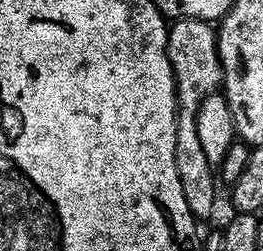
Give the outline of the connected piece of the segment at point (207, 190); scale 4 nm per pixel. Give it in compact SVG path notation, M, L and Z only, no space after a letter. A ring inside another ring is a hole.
M175 19L168 27L168 61L174 70L176 97L178 98L178 116L176 117L176 173L180 173L180 186L184 189L184 201L192 209L195 219L205 221L214 211L214 183L216 175L208 157L204 157L204 148L200 145L200 136L196 133L196 113L204 97L215 94L222 85L222 66L218 56L218 33L213 22L204 19Z

